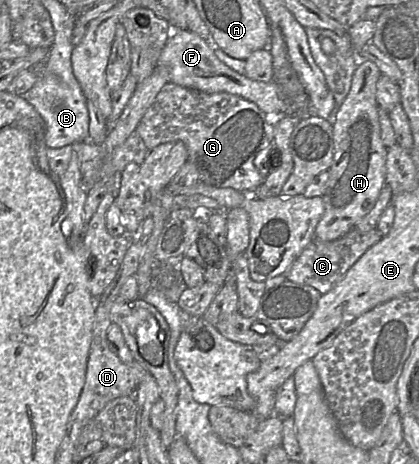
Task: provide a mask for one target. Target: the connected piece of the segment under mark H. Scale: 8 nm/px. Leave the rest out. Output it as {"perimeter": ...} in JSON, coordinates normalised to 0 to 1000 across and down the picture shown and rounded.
{"perimeter":[[[876,127],[854,129],[838,190],[809,228],[795,263],[797,336],[783,362],[785,386],[766,427],[773,457],[747,519],[795,519],[842,494],[893,446],[921,394],[926,317],[947,310],[926,241],[897,213],[897,181],[912,157]]]}

